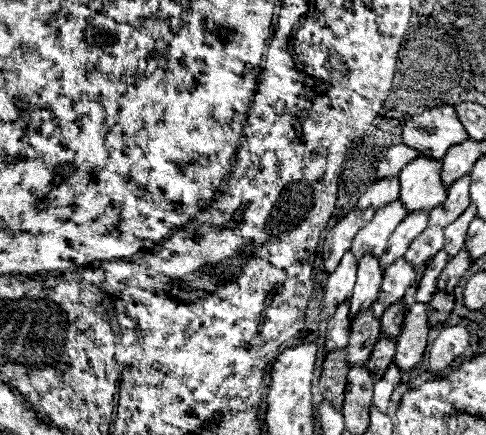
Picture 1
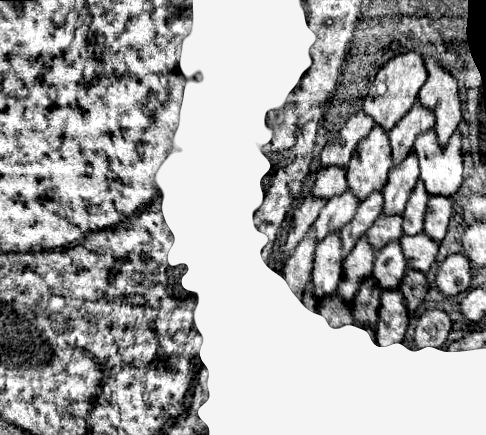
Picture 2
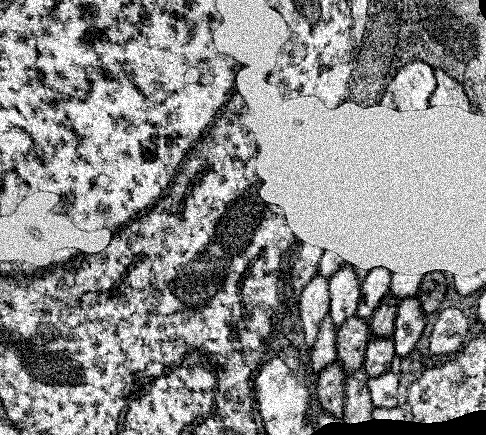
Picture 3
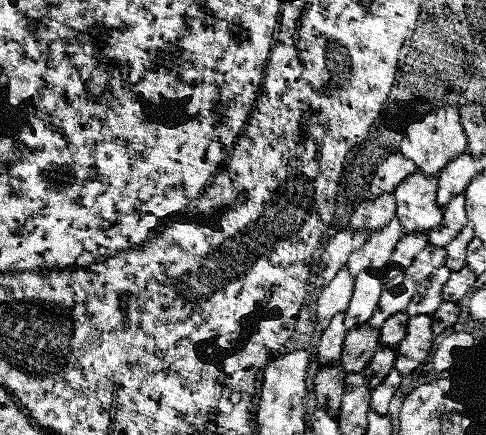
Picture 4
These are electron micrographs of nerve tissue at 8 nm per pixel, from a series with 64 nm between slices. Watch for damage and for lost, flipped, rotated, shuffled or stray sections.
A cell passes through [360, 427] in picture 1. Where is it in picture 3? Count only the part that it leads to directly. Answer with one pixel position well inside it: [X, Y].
[358, 413]

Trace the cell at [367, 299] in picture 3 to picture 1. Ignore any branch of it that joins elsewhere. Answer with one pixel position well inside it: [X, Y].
[397, 279]

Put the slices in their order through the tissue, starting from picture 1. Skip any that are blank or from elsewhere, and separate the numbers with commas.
1, 4, 2, 3

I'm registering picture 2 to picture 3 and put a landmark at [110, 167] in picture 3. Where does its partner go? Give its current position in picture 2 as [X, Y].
[97, 171]

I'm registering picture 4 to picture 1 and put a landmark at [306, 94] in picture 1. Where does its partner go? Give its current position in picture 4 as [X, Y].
[307, 90]

